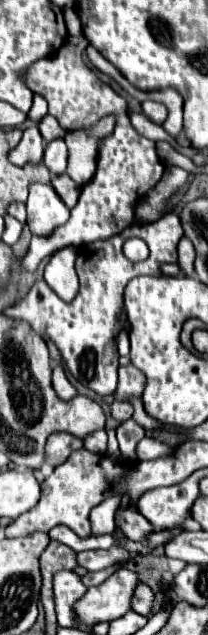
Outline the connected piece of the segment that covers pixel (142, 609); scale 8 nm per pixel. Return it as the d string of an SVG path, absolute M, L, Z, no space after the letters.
M138 585L138 591L136 591L136 597L132 601L132 609L140 615L148 615L152 611L152 605L154 605L154 595L152 595L152 589L148 585Z

